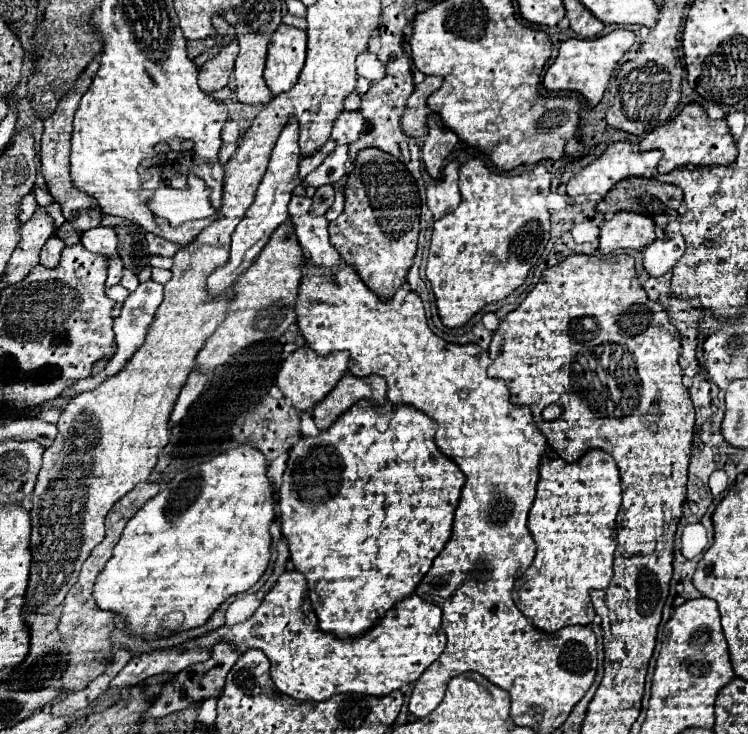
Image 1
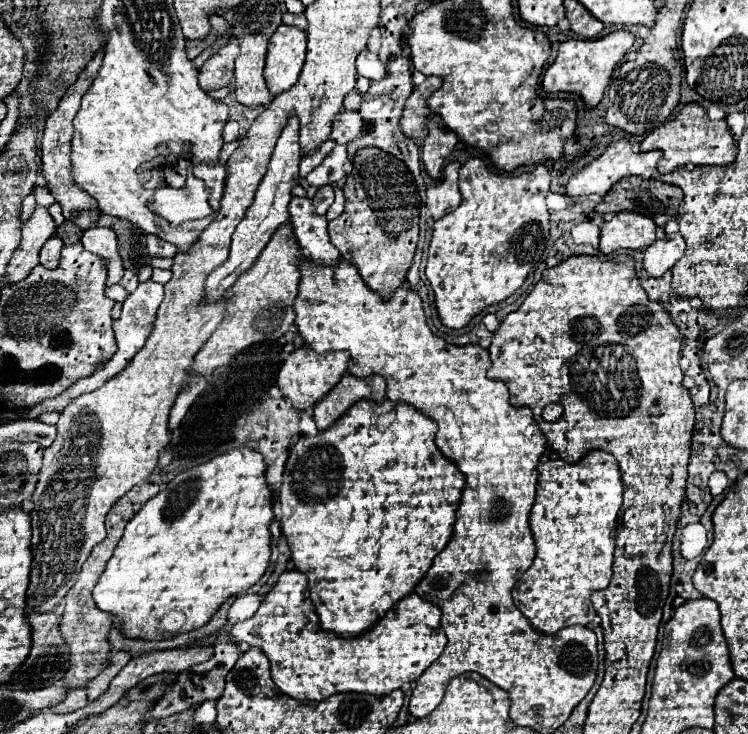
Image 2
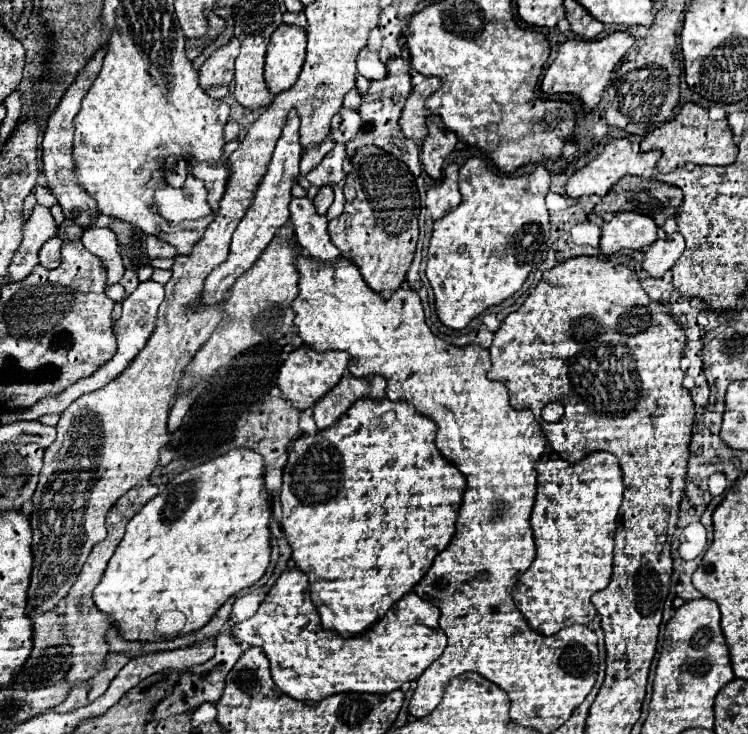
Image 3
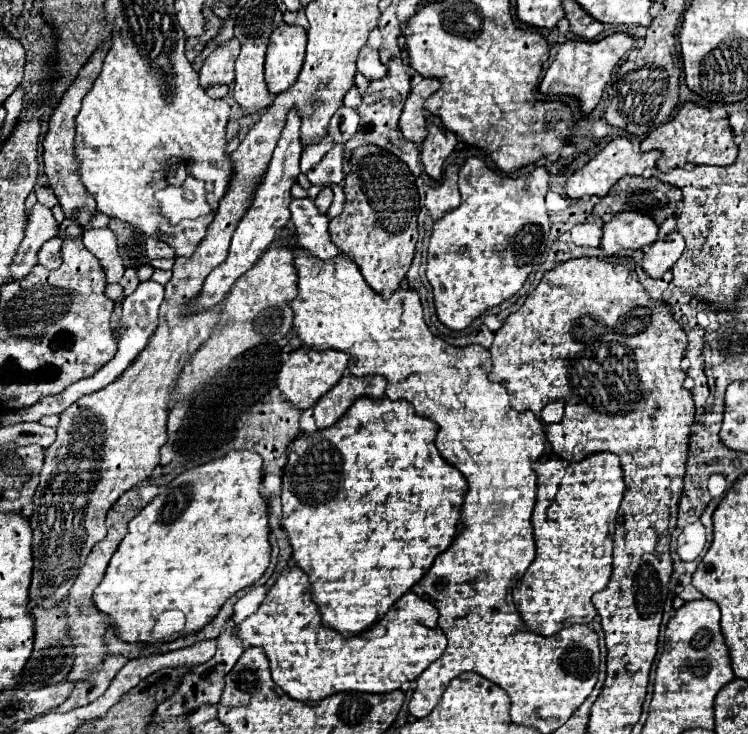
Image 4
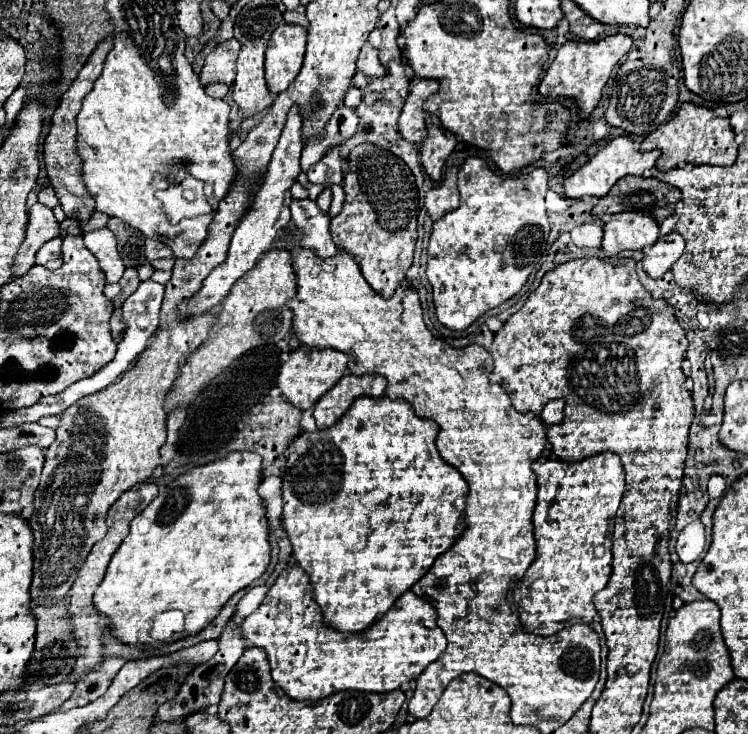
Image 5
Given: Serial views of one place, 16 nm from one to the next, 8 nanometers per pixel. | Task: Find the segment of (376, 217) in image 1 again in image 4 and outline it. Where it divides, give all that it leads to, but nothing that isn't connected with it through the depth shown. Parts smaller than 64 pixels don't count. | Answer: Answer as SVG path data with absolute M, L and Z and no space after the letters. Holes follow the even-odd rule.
M372 144L356 148L350 156L350 166L352 170L346 174L346 180L344 180L344 194L346 194L344 212L338 218L330 220L330 228L328 228L330 238L342 254L348 254L356 262L366 284L382 298L390 298L398 290L400 282L404 280L412 264L414 246L418 240L420 198L418 198L418 190L414 184L414 176L400 158Z

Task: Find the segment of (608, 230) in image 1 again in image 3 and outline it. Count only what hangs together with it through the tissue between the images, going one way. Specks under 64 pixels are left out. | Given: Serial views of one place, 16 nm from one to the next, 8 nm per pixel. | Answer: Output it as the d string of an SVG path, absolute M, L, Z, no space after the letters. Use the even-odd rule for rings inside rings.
M618 212L610 222L602 226L600 252L604 256L614 254L618 250L630 248L640 250L650 246L656 240L658 226L652 218L638 212Z

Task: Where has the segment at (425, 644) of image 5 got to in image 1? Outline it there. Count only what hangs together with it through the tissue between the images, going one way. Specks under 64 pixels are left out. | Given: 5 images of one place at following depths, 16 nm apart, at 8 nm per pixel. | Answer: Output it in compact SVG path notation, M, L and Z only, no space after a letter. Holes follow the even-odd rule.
M284 572L272 590L264 596L258 610L250 616L250 648L264 650L272 662L270 678L276 688L296 700L314 700L322 702L336 694L370 694L386 696L394 690L400 690L404 684L412 684L444 650L446 634L442 628L442 610L430 602L420 600L420 596L408 596L398 602L388 614L366 634L358 638L338 640L332 634L318 630L318 620L312 610L306 580L300 572Z

